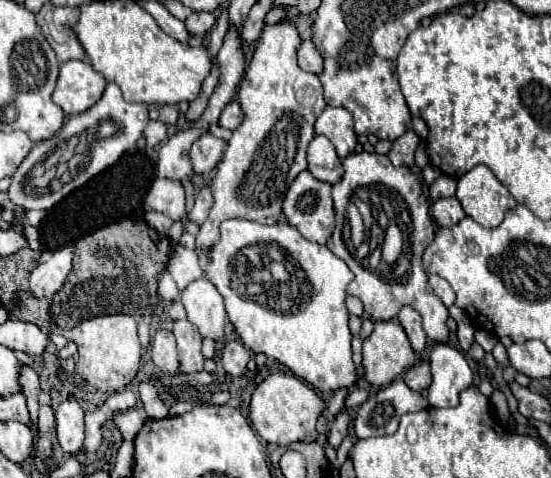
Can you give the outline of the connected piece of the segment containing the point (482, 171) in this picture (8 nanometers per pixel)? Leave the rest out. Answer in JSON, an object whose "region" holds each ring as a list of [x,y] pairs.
{"region":[[[476,166],[458,180],[456,198],[464,212],[484,228],[498,226],[506,210],[516,206],[516,200],[486,166]]]}

